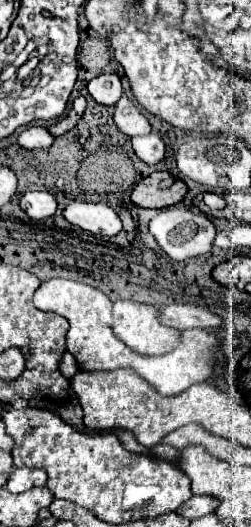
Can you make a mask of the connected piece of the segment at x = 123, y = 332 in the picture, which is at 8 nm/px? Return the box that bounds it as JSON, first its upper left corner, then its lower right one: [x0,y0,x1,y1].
[113,301,181,355]

